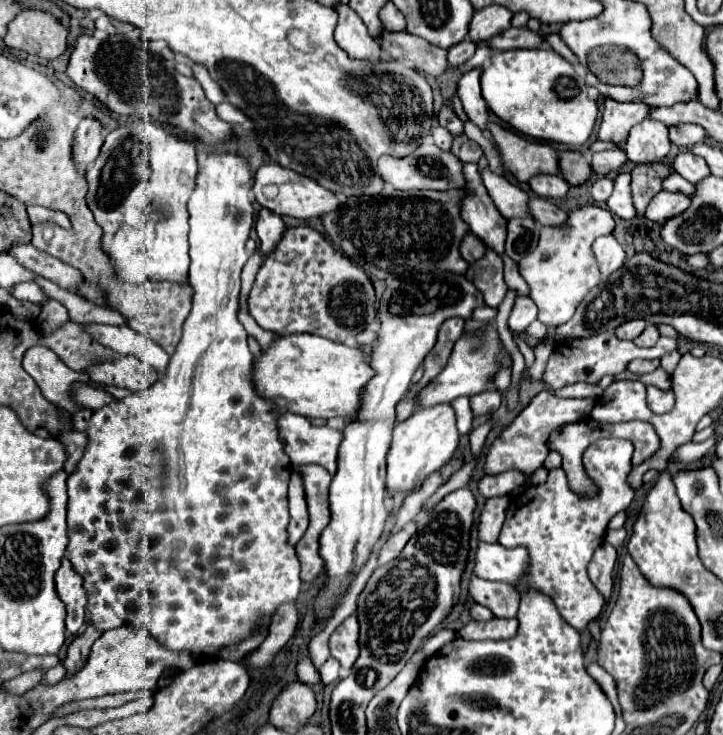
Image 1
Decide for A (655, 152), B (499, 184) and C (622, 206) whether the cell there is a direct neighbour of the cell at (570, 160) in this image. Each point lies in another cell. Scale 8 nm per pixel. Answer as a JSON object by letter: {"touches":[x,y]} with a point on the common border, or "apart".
{"A":"apart","B":"apart","C":"apart"}

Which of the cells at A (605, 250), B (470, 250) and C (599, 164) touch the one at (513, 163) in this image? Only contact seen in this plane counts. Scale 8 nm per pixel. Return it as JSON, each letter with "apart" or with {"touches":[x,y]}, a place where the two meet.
{"A":"apart","B":"apart","C":"apart"}

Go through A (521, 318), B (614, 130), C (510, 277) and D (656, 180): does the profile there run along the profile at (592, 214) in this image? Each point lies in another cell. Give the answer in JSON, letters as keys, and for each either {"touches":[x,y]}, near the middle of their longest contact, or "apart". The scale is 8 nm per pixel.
{"A":{"touches":[535,304]},"B":"apart","C":{"touches":[523,278]},"D":"apart"}

